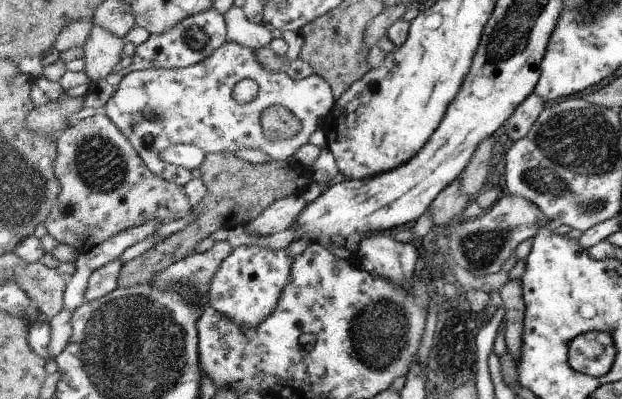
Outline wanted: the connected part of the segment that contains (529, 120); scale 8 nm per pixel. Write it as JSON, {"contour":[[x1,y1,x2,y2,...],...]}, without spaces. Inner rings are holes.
{"contour":[[536,92,529,94,528,98,514,110,514,114,503,124,506,136,512,142,524,138,540,116,545,103,546,100,542,100,540,94,536,94]]}

